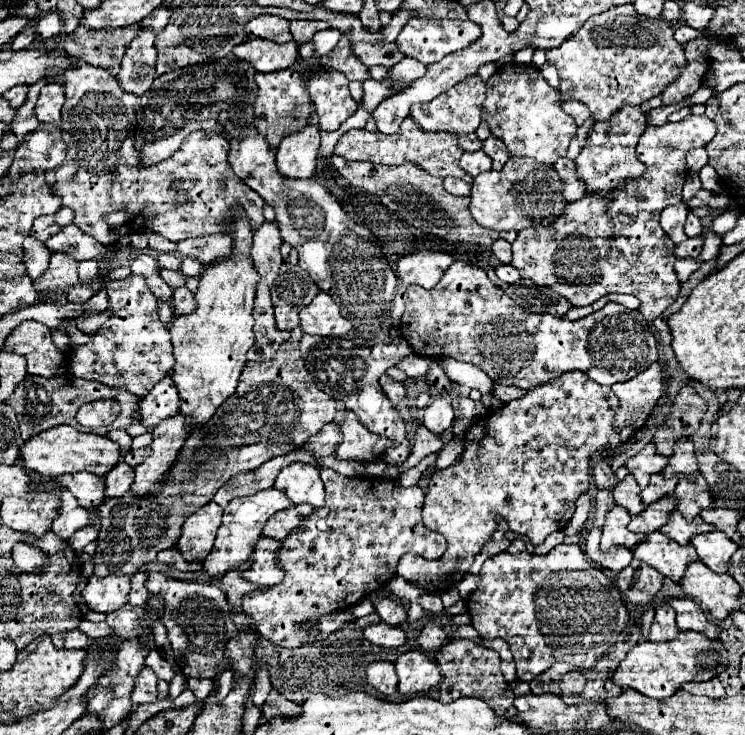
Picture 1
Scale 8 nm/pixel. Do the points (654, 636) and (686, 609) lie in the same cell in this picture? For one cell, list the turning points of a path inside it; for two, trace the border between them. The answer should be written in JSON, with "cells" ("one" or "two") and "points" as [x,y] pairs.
{"cells":"two","points":[[663,601],[669,604],[671,608],[675,609],[676,623],[680,631]]}

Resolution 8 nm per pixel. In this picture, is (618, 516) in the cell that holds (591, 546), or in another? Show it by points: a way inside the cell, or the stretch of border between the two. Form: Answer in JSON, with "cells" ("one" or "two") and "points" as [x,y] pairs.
{"cells":"two","points":[[602,528],[602,538],[600,539],[600,547],[602,549],[609,550],[613,546],[624,546],[632,551]]}

